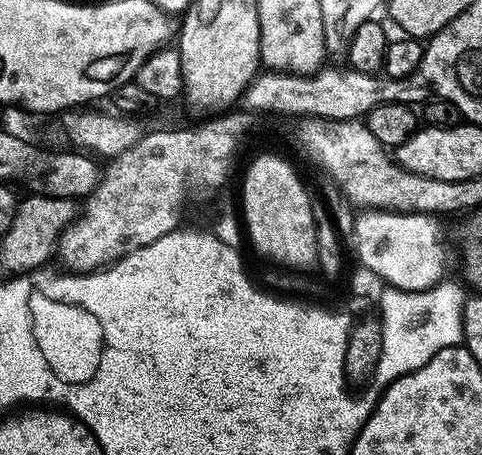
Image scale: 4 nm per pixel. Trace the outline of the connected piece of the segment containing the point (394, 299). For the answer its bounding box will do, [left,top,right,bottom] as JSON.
[374,280,466,391]

